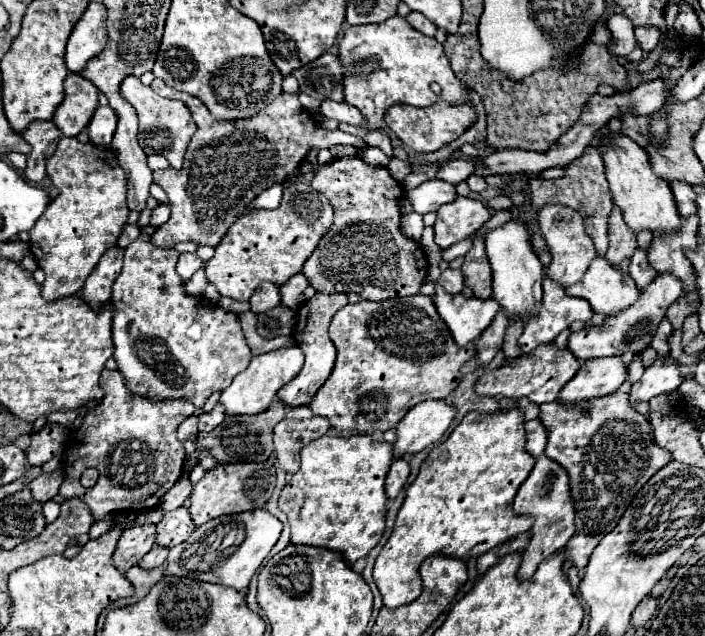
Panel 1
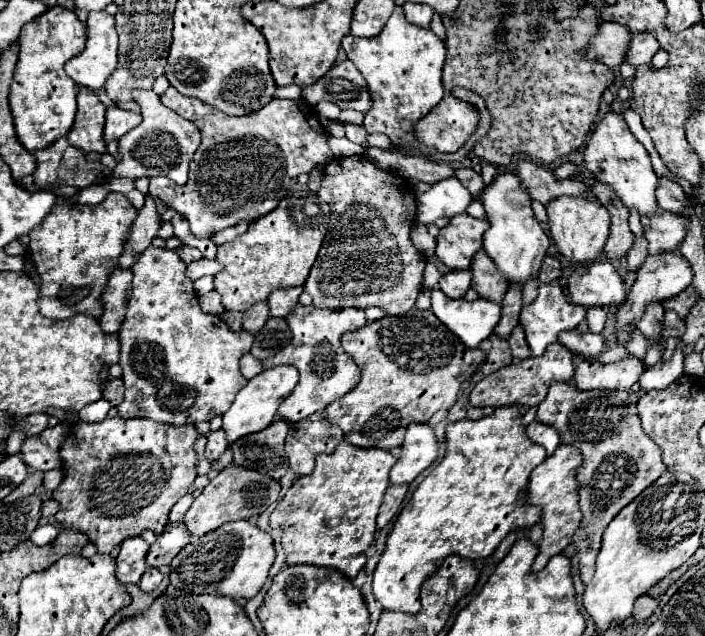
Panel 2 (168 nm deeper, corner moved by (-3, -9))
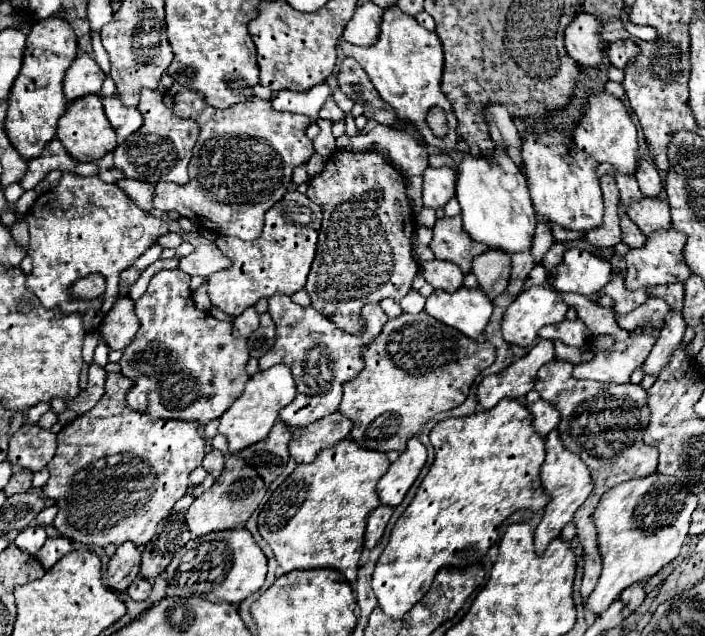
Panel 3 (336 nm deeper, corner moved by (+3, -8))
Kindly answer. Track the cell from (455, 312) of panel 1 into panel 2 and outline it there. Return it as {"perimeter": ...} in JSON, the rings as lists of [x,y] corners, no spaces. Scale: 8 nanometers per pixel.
{"perimeter":[[[439,287],[431,293],[431,311],[441,323],[451,329],[467,347],[479,347],[487,339],[501,317],[501,305],[493,301],[477,299],[473,303],[465,299],[449,299]]]}

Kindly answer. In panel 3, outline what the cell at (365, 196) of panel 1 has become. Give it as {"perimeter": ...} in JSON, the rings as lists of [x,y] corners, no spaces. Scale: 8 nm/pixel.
{"perimeter":[[[375,150],[335,152],[325,168],[311,178],[307,198],[323,208],[323,224],[305,290],[317,312],[323,312],[337,328],[357,334],[361,330],[361,306],[381,302],[383,298],[399,302],[411,290],[411,282],[419,272],[419,264],[413,258],[415,224],[405,194],[405,178]]]}

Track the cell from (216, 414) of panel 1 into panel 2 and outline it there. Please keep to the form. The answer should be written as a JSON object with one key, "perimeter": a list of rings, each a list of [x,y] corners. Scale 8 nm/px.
{"perimeter":[[[217,429],[217,431],[211,431],[207,435],[207,445],[205,445],[205,455],[209,461],[217,459],[225,449],[229,447],[227,439],[225,439],[225,431],[223,429]]]}

